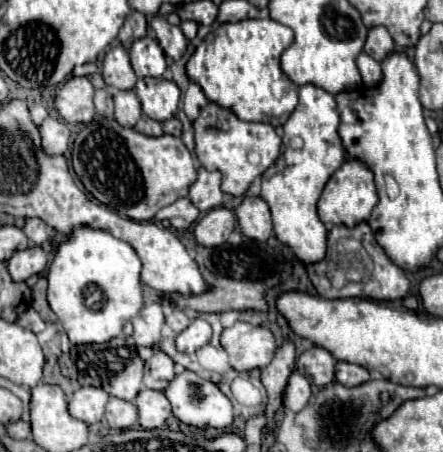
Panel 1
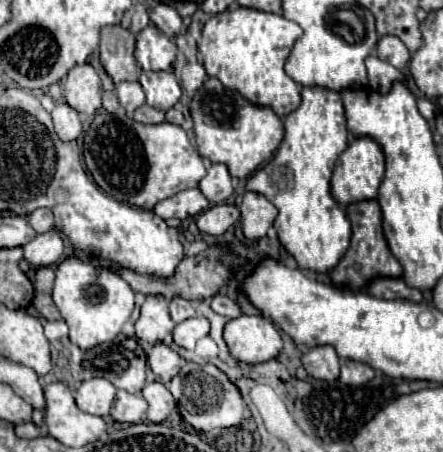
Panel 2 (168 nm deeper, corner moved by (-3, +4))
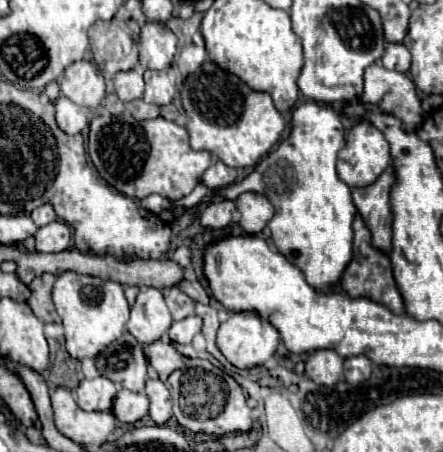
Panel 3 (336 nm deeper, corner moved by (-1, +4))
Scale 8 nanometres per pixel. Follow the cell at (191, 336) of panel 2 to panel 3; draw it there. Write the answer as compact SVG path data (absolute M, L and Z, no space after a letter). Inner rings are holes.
M192 315L192 317L186 317L182 321L176 321L172 327L170 327L170 339L174 343L190 343L192 337L196 333L200 333L202 329L202 319Z

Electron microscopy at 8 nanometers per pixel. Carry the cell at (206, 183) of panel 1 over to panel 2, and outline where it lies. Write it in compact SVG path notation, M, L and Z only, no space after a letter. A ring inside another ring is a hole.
M216 163L208 169L206 177L200 181L200 191L204 193L204 197L216 205L216 203L224 203L230 195L232 195L232 177L228 173L228 167L222 163Z

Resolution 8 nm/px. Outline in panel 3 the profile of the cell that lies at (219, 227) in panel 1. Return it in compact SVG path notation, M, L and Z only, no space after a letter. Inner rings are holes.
M232 201L210 203L200 215L200 225L208 227L208 229L224 229L232 223L234 211L236 211L236 207Z

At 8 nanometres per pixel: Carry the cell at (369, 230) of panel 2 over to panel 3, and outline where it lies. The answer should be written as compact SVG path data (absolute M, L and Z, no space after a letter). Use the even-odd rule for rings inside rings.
M388 167L372 185L352 189L354 205L372 233L372 245L384 253L392 251L392 213L390 187L394 183L392 167Z

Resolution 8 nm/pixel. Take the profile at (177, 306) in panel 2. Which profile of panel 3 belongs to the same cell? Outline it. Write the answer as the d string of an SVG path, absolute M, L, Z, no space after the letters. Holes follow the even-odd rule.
M172 287L166 293L166 303L168 303L168 309L170 309L174 321L180 321L184 317L194 315L194 301L184 291L180 291L178 287Z

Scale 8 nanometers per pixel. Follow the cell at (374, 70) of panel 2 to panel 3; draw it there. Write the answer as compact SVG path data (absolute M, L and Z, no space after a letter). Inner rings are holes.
M372 63L364 73L364 103L374 103L402 119L406 131L418 131L422 125L422 107L412 79L404 73L390 71Z

